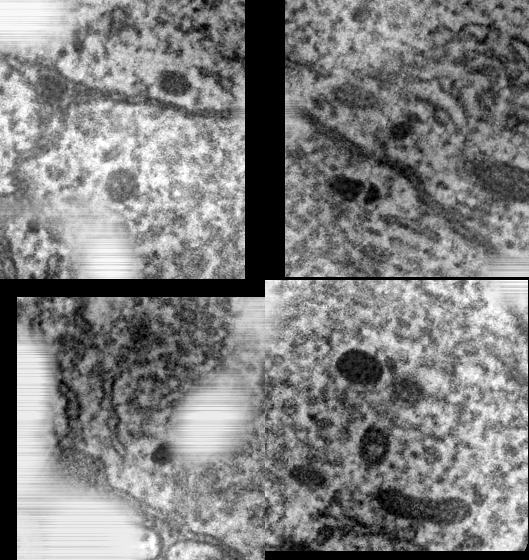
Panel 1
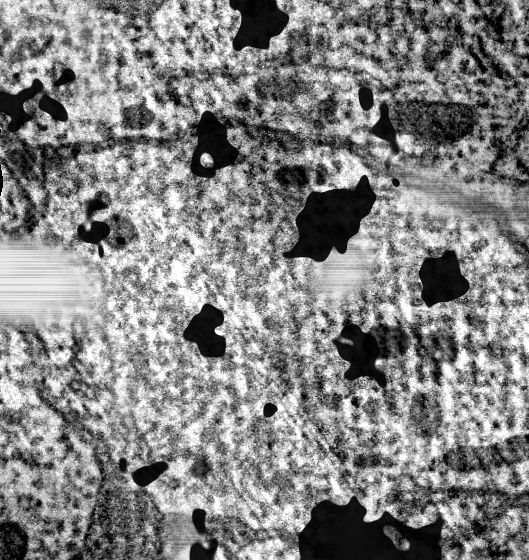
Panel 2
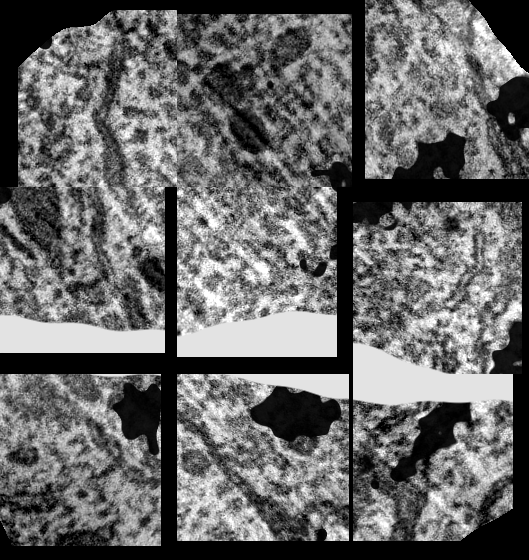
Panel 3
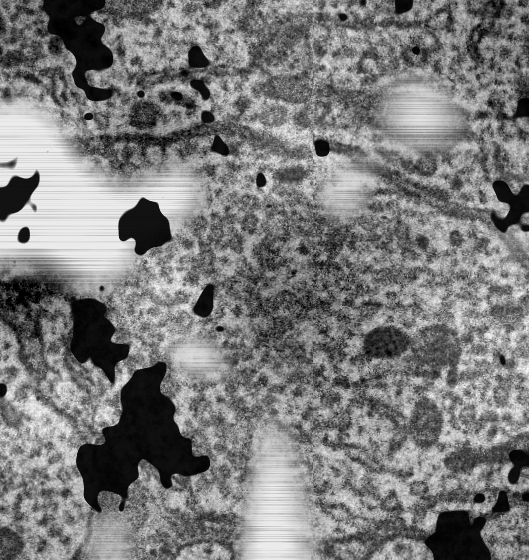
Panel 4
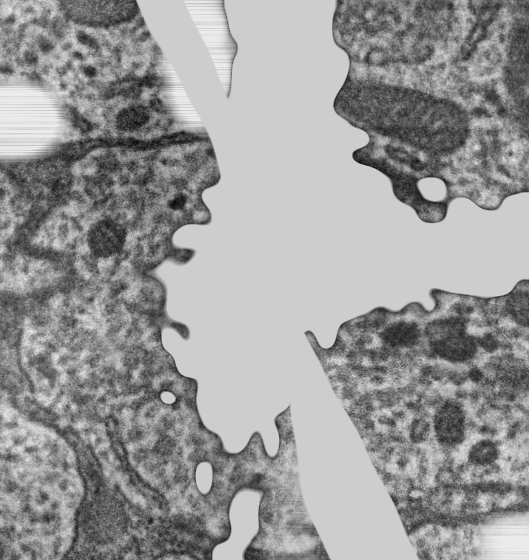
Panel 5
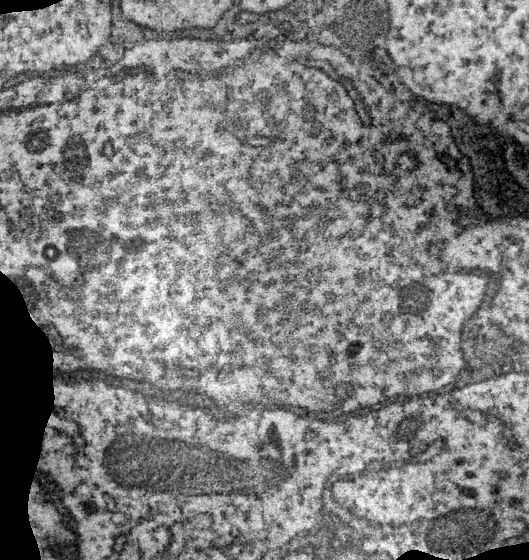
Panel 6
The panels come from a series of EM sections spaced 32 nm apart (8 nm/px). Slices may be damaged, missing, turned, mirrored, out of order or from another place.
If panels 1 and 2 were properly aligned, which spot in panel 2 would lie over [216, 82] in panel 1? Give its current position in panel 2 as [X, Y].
[175, 103]

